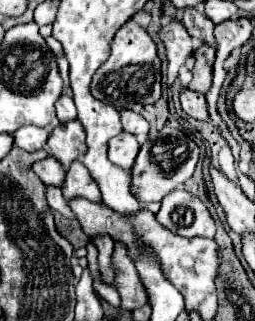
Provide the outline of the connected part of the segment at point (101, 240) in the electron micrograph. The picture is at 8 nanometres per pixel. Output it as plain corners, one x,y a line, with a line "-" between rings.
97,234
91,238
91,242
97,246
99,250
99,268
101,268
101,274
103,274
103,280
107,284
113,282
113,268
111,268
111,252
113,252
113,240
109,234

